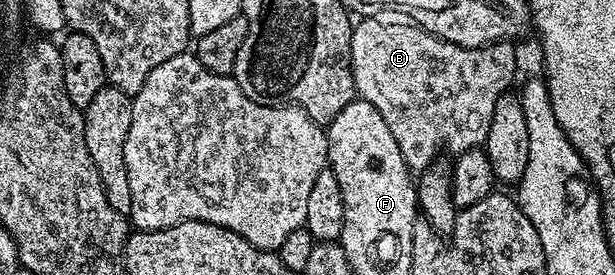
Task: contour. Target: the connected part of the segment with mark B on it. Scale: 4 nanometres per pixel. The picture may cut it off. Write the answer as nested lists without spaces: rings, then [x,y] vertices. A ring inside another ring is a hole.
[[[367,16],[354,24],[352,34],[350,65],[354,91],[361,99],[372,102],[376,110],[380,110],[411,173],[421,174],[439,154],[457,154],[485,145],[488,126],[492,126],[492,110],[496,110],[499,98],[507,95],[509,88],[506,87],[513,82],[514,71],[518,68],[514,47],[513,43],[499,42],[486,44],[483,48],[465,48],[431,36],[413,22]]]

